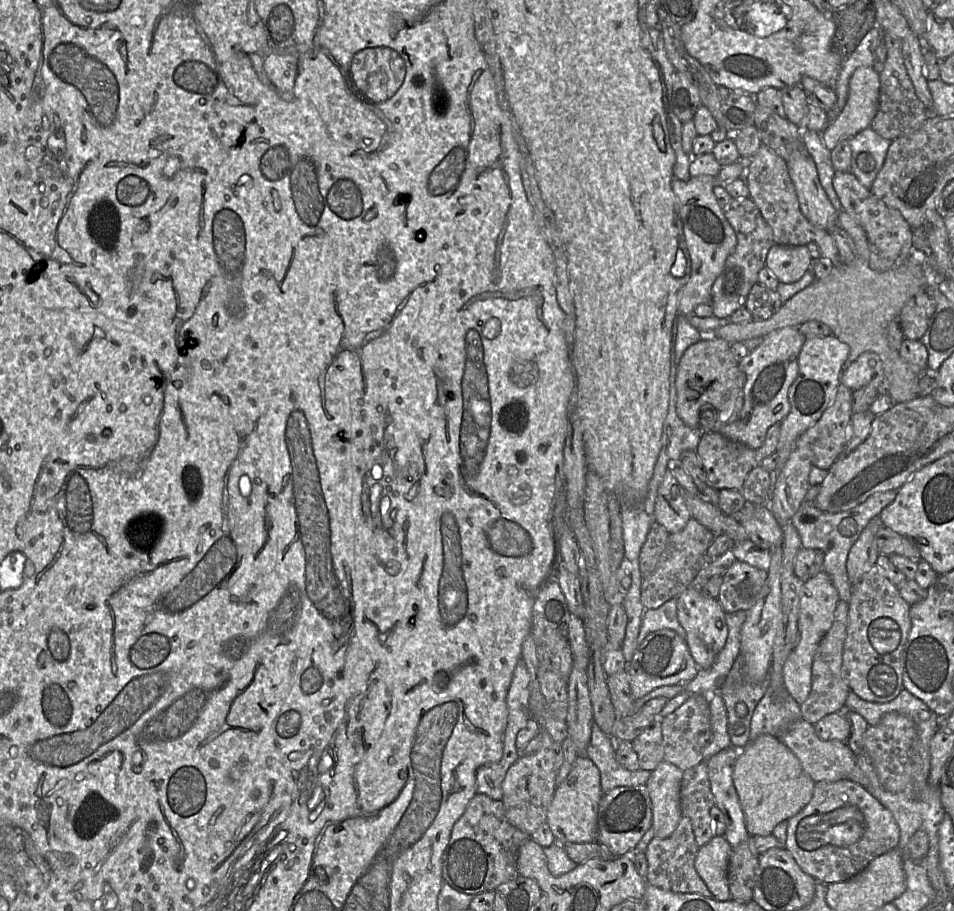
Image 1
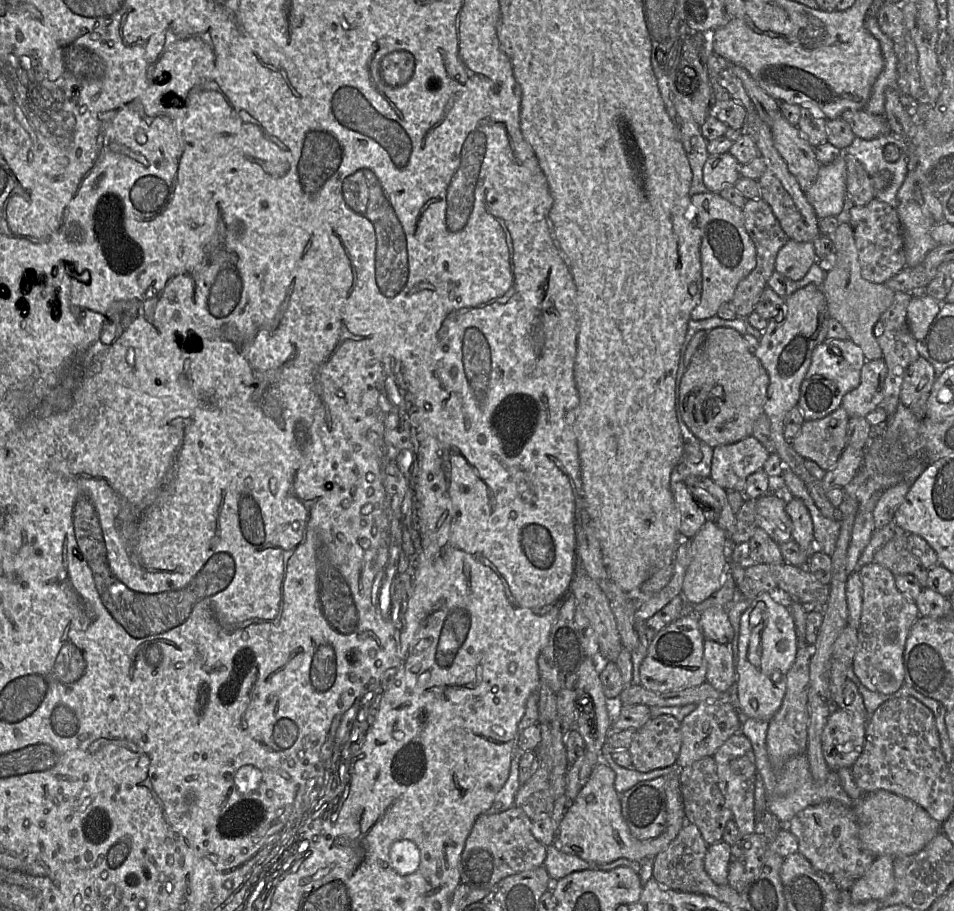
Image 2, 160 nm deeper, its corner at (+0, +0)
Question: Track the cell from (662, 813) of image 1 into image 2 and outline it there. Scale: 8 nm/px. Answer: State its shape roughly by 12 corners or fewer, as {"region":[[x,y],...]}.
{"region":[[603,761],[560,822],[558,845],[597,864],[644,862],[686,823],[679,772],[665,776],[666,826],[639,840]]}

